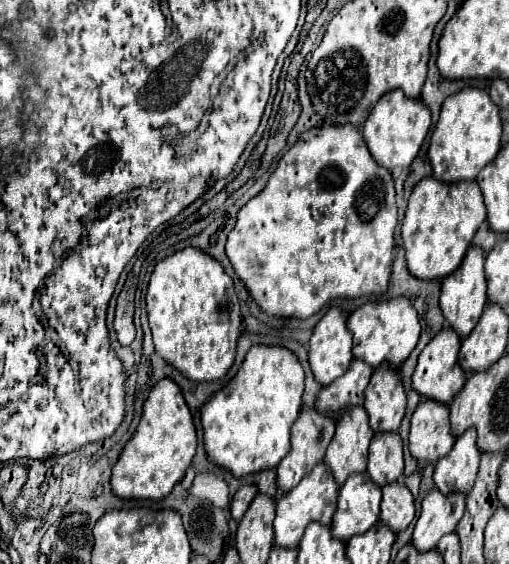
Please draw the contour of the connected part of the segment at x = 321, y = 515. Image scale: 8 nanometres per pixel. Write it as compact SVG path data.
M324 462L316 464L310 474L306 474L296 488L286 492L276 500L276 520L274 520L274 544L282 548L296 548L304 528L310 522L320 522L320 524L330 524L332 514L336 510L336 500L338 500L338 484L332 478L330 468L326 468Z

